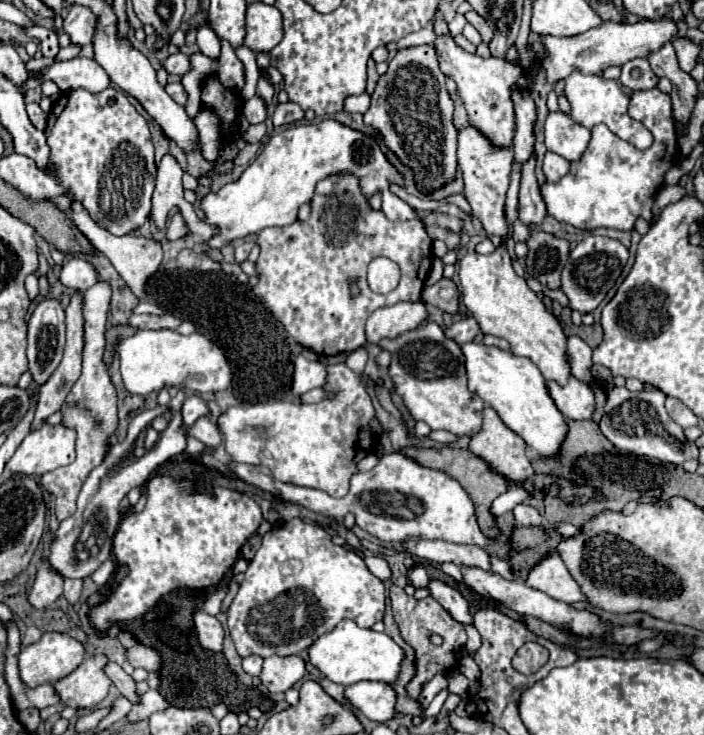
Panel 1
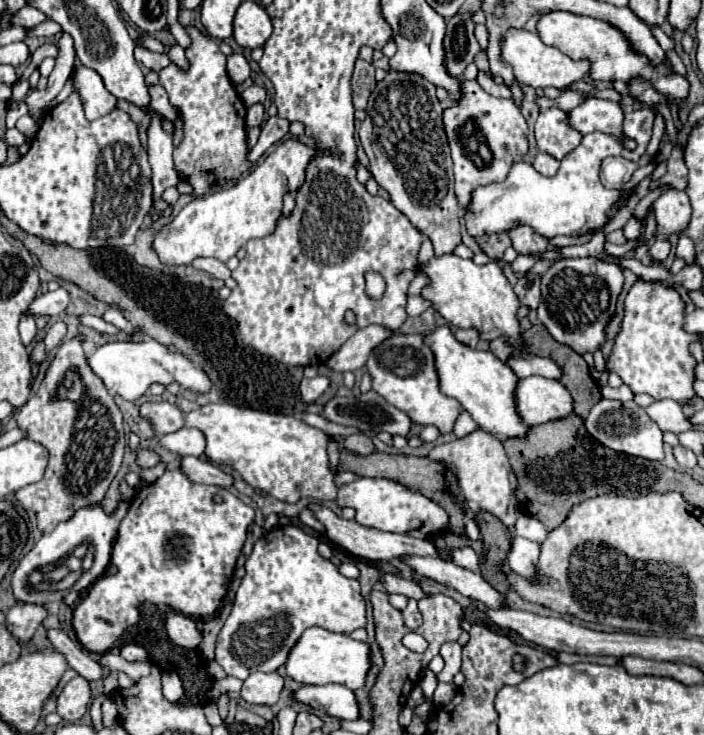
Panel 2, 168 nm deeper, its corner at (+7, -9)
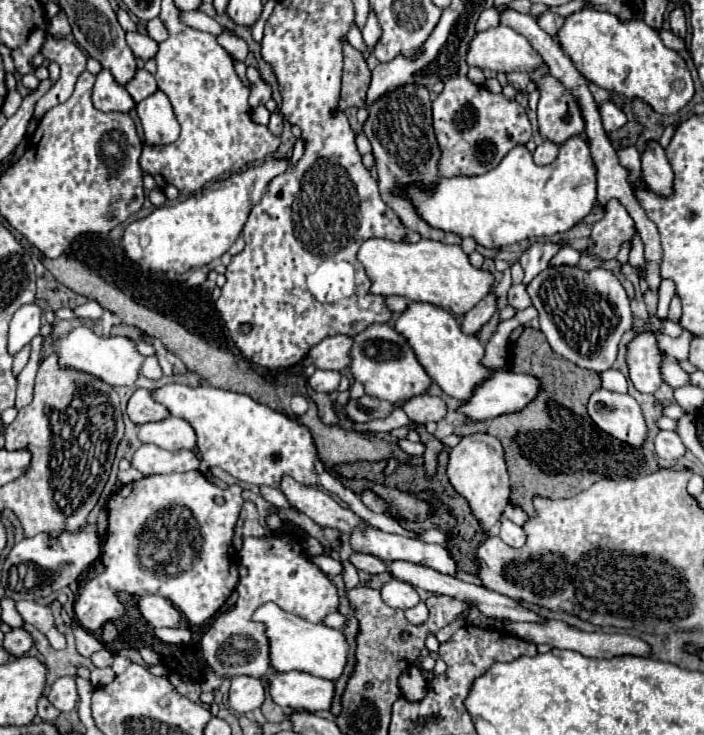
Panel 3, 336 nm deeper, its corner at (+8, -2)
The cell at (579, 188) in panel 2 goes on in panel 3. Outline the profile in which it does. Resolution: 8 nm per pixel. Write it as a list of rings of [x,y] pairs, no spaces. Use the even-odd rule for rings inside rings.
[[[572,136],[560,146],[558,158],[552,164],[538,166],[526,146],[516,146],[494,170],[482,176],[442,178],[432,192],[410,186],[404,194],[430,226],[462,238],[470,236],[486,248],[502,248],[524,238],[552,238],[568,232],[590,214],[594,192],[596,170],[588,142],[582,136]]]

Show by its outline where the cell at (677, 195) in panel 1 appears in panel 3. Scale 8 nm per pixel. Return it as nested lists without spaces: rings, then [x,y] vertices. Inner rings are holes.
[[[532,242],[520,256],[520,264],[526,272],[524,284],[530,284],[530,280],[540,274],[544,268],[550,266],[550,260],[558,254],[562,244],[558,242]]]

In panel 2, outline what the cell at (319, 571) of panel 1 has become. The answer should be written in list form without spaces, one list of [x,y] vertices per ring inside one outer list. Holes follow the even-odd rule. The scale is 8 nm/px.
[[[279,525],[253,545],[253,551],[245,563],[247,575],[237,589],[233,611],[217,637],[215,661],[227,675],[245,679],[253,671],[277,671],[287,661],[289,649],[307,627],[323,627],[333,633],[351,633],[357,627],[365,627],[365,601],[357,579],[343,577],[329,559],[323,559],[317,553],[317,545],[319,541],[313,535],[307,535],[295,525]]]

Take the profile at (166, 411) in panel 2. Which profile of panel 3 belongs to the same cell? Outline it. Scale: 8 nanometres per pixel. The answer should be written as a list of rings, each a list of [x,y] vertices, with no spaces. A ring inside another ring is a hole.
[[[138,388],[128,402],[128,416],[136,424],[146,424],[146,422],[160,422],[168,418],[170,412],[166,410],[166,406],[162,406],[152,398],[150,390]]]

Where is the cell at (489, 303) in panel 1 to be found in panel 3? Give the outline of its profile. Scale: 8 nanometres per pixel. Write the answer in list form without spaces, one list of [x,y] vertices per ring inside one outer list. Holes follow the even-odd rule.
[[[370,238],[366,240],[360,250],[358,250],[358,260],[364,264],[368,278],[372,280],[372,292],[390,296],[406,296],[410,302],[428,302],[444,310],[452,310],[452,314],[466,314],[472,310],[480,300],[484,300],[494,286],[494,274],[482,268],[474,268],[470,264],[468,254],[460,246],[450,246],[444,242],[434,242],[434,240],[420,240],[418,244],[408,244],[408,242],[390,242],[382,238]]]

